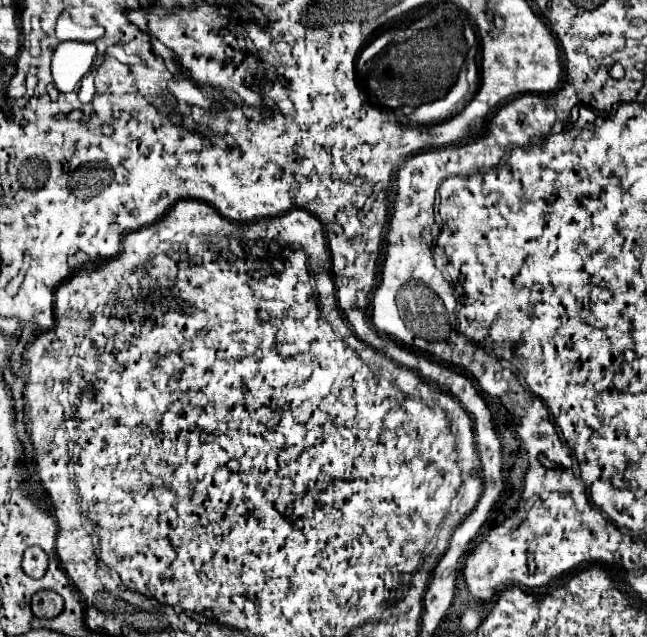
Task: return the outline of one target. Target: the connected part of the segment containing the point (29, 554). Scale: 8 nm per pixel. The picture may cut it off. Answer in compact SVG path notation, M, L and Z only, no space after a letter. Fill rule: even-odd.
M30 546L24 552L24 560L22 560L22 570L26 576L30 578L42 578L46 574L48 568L48 556L42 548L38 546Z

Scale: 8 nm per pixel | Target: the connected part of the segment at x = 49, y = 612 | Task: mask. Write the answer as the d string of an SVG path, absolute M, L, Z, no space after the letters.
M40 590L32 596L32 612L36 618L56 618L62 612L64 600L52 590Z

